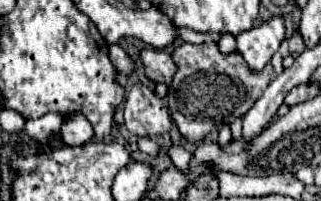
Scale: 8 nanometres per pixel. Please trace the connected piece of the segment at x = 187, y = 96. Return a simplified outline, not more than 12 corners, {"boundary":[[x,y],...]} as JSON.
{"boundary":[[282,41],[262,73],[216,43],[178,47],[168,109],[198,143],[244,115],[298,55]]}

